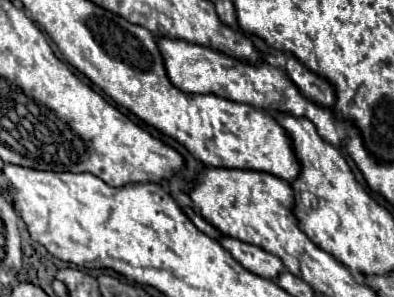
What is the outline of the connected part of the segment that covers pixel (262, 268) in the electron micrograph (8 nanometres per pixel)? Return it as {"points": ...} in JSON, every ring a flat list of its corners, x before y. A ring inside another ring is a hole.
{"points":[[224,237,220,243,234,255,234,259,238,263,242,263,242,267,246,267,248,271,252,271,260,277,278,279,278,275,286,269,280,257,276,257,256,245,250,245,250,243,232,239,232,237]]}

